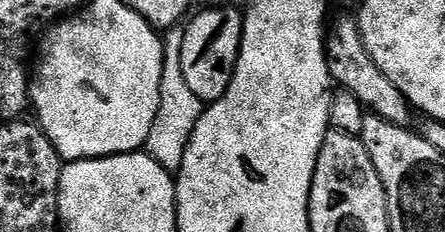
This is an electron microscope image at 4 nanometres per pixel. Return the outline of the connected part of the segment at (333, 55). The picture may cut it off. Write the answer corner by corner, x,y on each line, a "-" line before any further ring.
340,17
334,21
326,33
328,70
333,82
339,88
350,91
350,95
354,95
354,99
358,99
358,103
362,103
371,116
386,119
386,123
411,126
414,110
409,105
406,95
402,95
402,91
398,91
398,87
394,87
394,83
390,83
386,75
382,75
378,63
374,63
374,59
366,51
357,18

